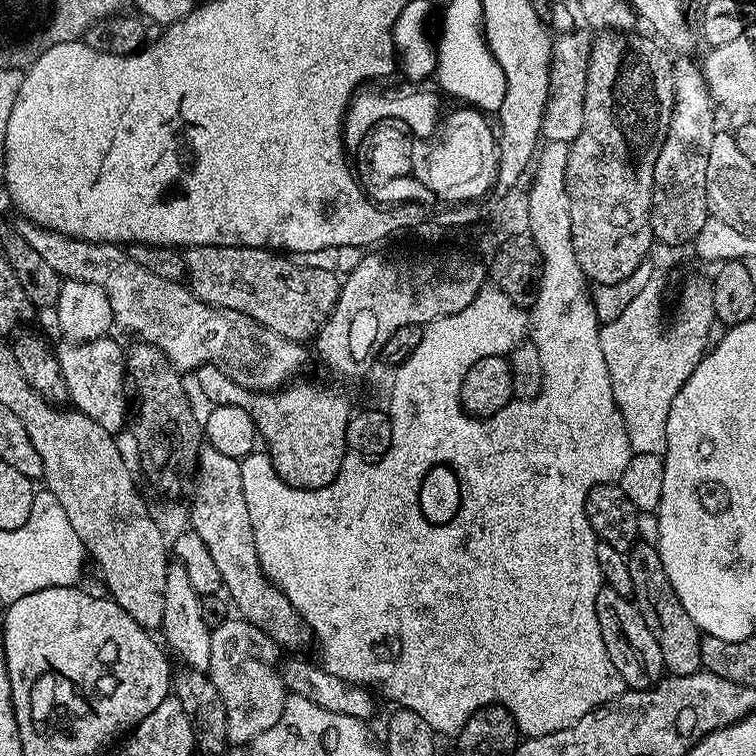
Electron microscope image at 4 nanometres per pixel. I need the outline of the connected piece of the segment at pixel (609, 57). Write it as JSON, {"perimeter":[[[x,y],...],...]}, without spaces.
{"perimeter":[[[612,30],[601,31],[592,41],[590,66],[586,74],[586,102],[584,103],[586,114],[582,117],[582,134],[578,134],[578,138],[574,138],[568,145],[568,157],[566,158],[566,194],[570,198],[570,234],[574,242],[574,258],[578,258],[578,266],[582,266],[585,276],[593,285],[620,282],[637,270],[640,263],[649,259],[650,252],[648,251],[654,246],[651,232],[654,166],[658,160],[659,151],[662,150],[667,128],[670,126],[671,112],[674,110],[675,102],[674,78],[672,77],[673,61],[670,57],[668,58],[669,53],[655,39],[649,38],[650,40],[647,40],[644,36],[624,37],[620,32],[608,31]]]}

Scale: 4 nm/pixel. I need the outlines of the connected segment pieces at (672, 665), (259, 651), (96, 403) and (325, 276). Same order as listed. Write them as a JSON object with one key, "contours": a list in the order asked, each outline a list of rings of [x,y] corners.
{"contours":[[[[637,542],[626,554],[630,566],[630,582],[632,583],[631,599],[635,601],[637,610],[646,620],[650,632],[662,650],[665,669],[671,675],[685,676],[701,671],[700,638],[701,631],[697,624],[686,614],[686,606],[674,594],[674,586],[666,578],[664,560],[660,556],[659,547],[655,543]]],[[[229,618],[212,629],[210,675],[222,702],[226,702],[228,738],[233,745],[247,745],[258,734],[270,730],[282,718],[289,691],[280,676],[281,645],[275,644],[258,626],[243,618]]],[[[112,338],[91,340],[85,344],[71,342],[63,345],[64,349],[56,352],[62,378],[66,382],[69,401],[75,411],[86,414],[102,430],[116,434],[124,424],[124,415],[128,412],[126,388],[126,352],[112,341]]],[[[194,246],[183,255],[187,287],[199,300],[215,308],[238,310],[291,340],[311,341],[340,297],[342,280],[336,272],[294,266],[287,255],[271,248]]]]}

